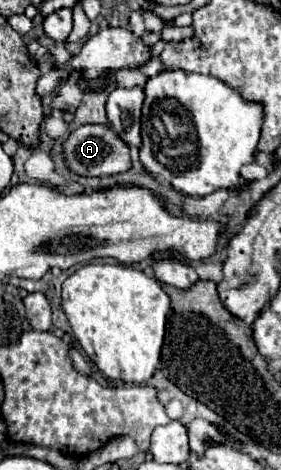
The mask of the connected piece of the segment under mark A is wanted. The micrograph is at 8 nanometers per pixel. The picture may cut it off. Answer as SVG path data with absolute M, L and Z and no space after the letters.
M82 125L70 133L62 145L62 155L68 169L80 177L108 177L132 167L128 145L108 125Z

